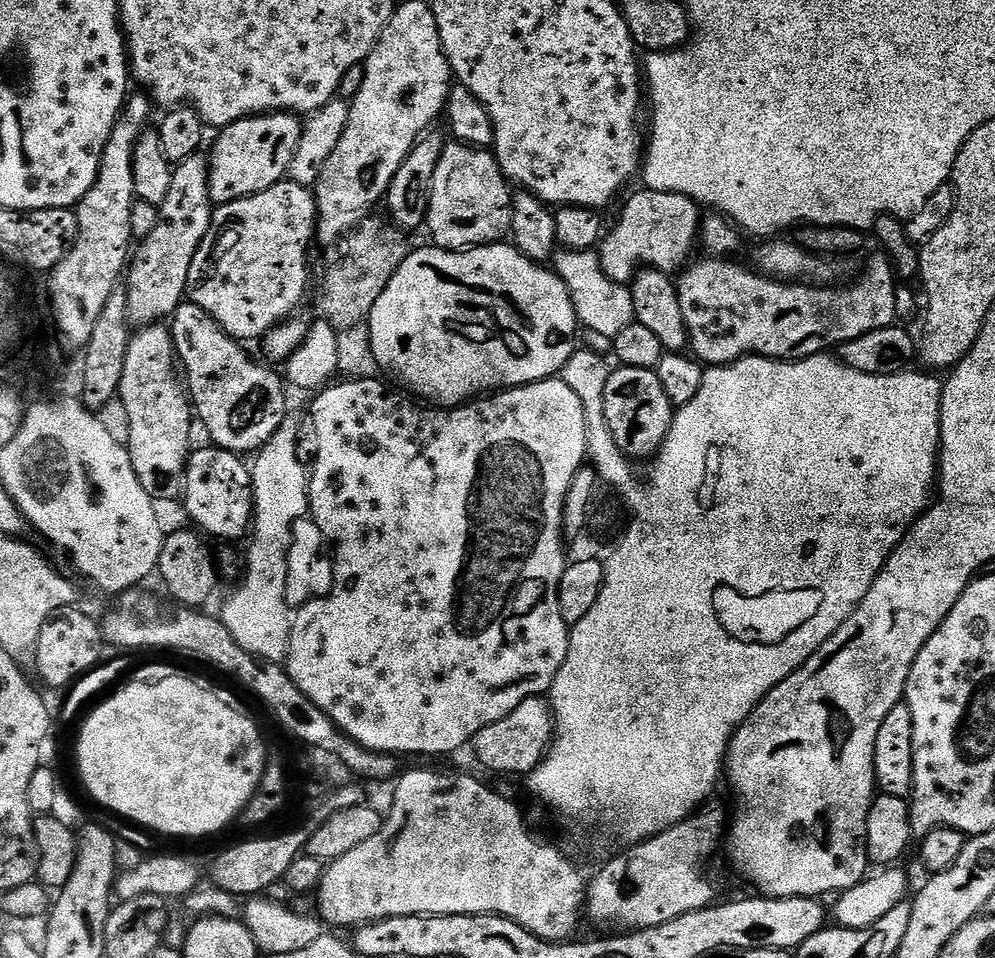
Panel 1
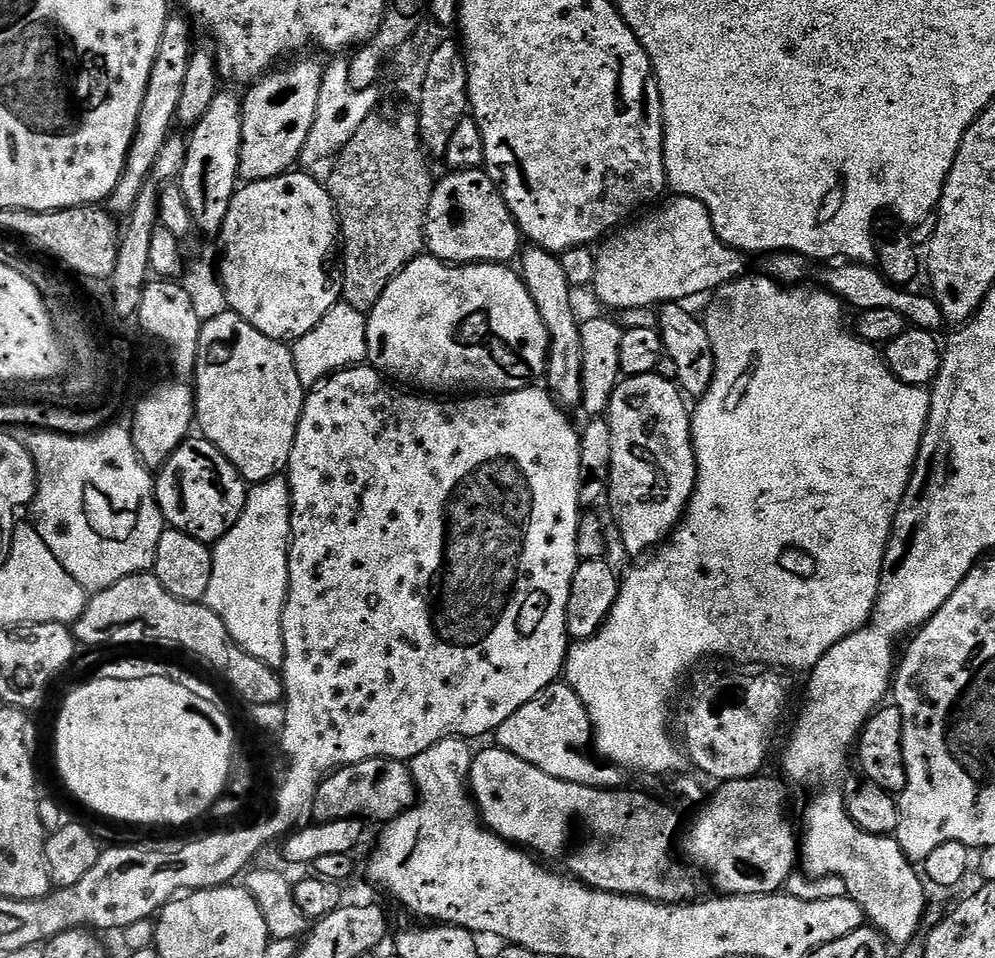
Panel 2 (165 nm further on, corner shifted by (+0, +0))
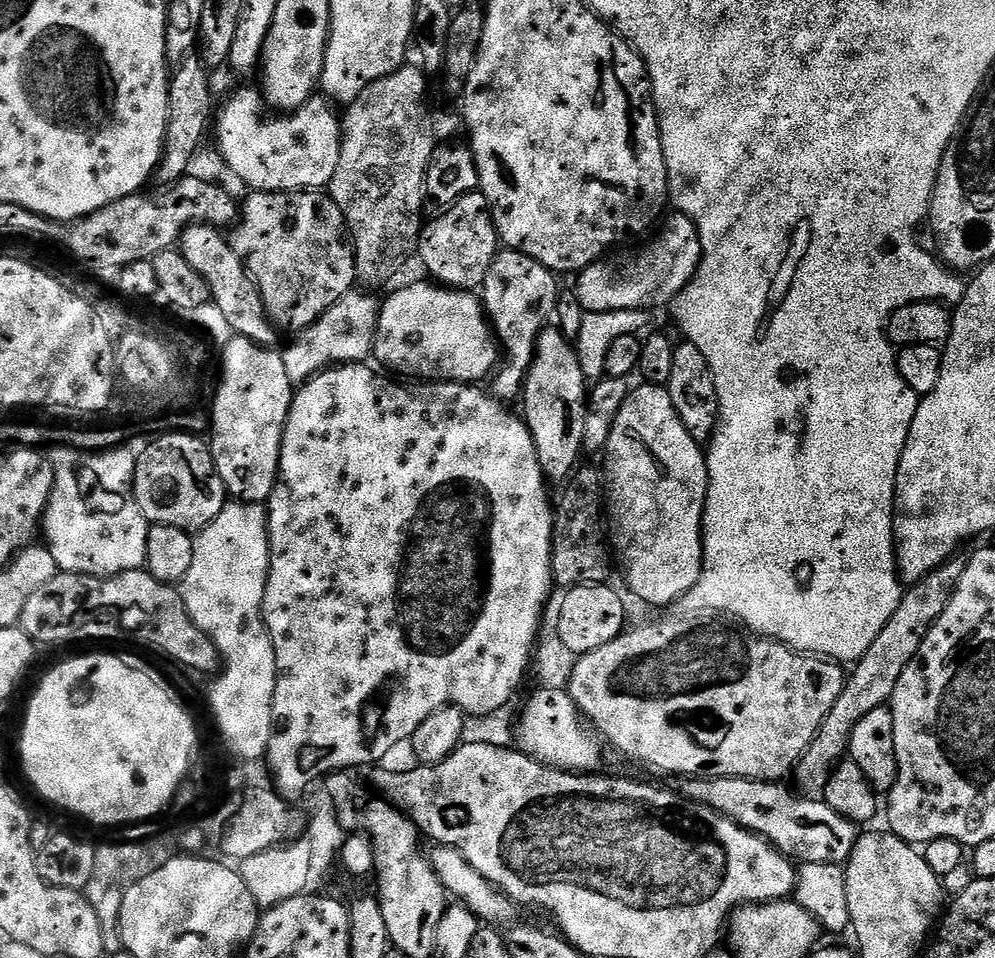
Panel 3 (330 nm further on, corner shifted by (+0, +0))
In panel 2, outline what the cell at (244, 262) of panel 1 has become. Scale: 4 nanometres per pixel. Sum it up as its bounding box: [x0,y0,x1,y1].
[218,170,342,342]

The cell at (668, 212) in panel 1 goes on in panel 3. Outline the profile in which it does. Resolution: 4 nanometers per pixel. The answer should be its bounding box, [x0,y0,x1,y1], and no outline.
[574,213,701,313]

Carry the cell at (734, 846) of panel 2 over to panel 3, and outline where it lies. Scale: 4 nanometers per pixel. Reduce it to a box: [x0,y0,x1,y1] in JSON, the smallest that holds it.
[794,554,965,793]

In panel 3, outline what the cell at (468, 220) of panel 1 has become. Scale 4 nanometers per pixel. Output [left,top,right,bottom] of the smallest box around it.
[418,192,501,290]

